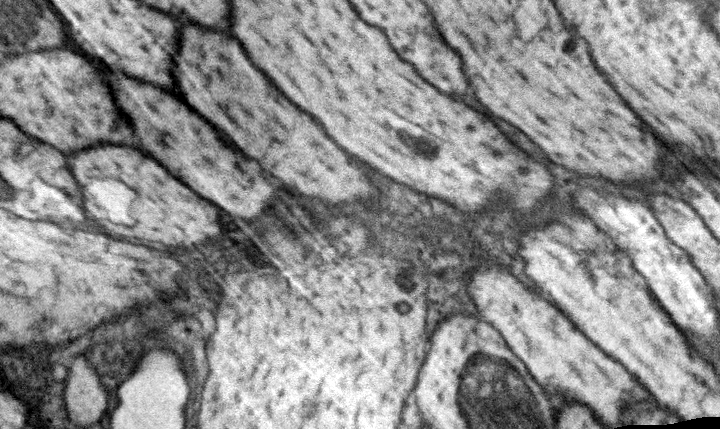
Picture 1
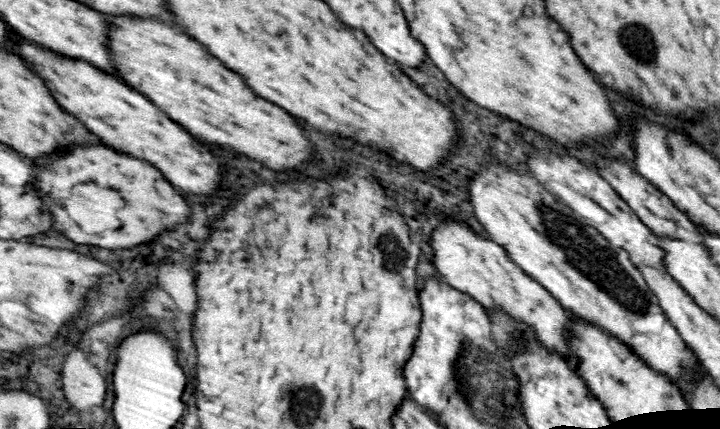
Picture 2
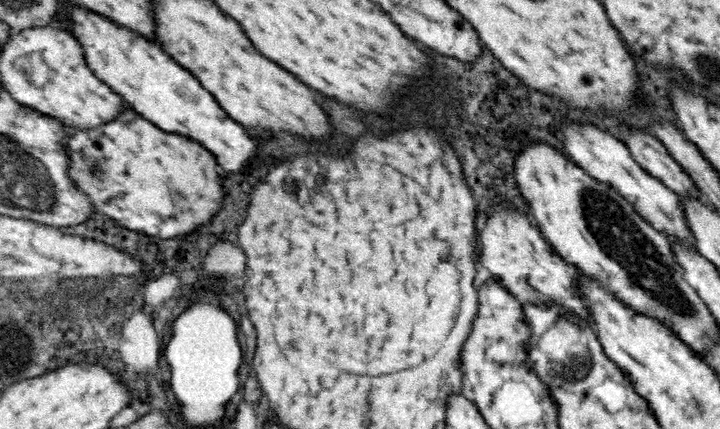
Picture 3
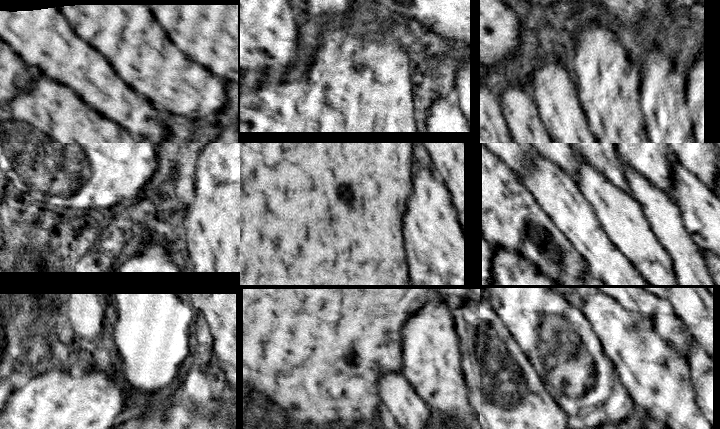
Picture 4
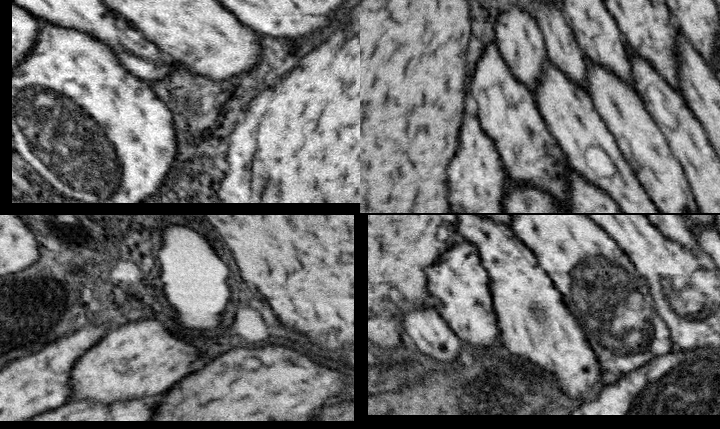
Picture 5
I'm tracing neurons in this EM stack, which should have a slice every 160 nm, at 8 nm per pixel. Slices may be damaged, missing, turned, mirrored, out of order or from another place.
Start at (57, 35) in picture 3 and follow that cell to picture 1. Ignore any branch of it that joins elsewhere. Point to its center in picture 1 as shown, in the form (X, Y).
(56, 95)

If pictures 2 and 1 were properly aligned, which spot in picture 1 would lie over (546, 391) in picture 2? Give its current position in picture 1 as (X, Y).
(556, 408)

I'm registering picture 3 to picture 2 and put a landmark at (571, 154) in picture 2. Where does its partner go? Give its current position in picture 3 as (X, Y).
(634, 163)

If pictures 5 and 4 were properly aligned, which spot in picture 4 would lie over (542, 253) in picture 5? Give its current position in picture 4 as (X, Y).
(492, 296)

